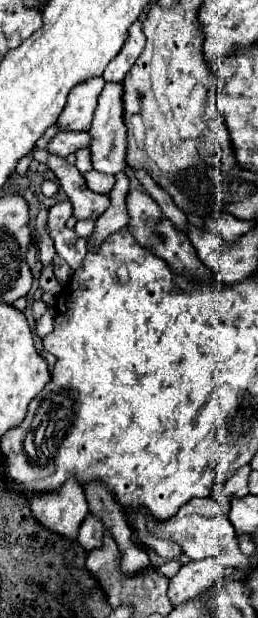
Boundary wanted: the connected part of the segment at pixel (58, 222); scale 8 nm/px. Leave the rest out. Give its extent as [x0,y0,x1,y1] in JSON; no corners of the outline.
[49,200,73,238]

